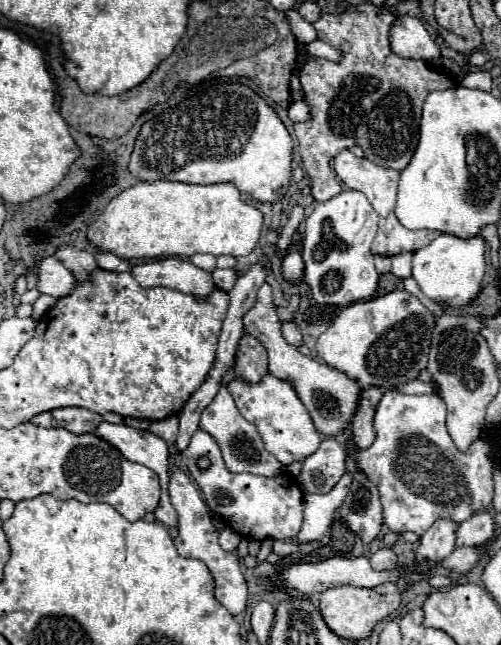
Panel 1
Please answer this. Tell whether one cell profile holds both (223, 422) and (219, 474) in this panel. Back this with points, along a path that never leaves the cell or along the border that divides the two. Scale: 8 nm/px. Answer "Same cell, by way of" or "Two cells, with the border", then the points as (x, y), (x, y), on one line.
Two cells, with the border (199, 429), (208, 432), (210, 436), (216, 439), (222, 451), (224, 462), (230, 469), (230, 472), (250, 473), (265, 476), (266, 478), (274, 478)

